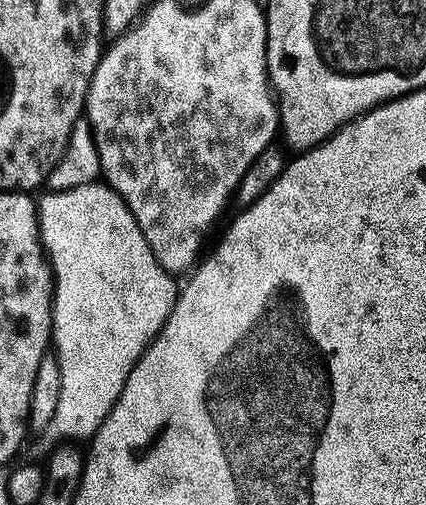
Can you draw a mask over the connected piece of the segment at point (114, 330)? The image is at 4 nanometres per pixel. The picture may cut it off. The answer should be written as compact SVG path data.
M105 181L77 185L67 191L50 191L37 200L36 206L42 249L54 272L54 306L50 309L52 351L60 369L60 401L38 443L46 453L67 441L94 438L112 405L116 405L128 373L132 373L136 361L160 333L164 321L168 321L180 287L174 284L175 276L156 261L128 205Z

